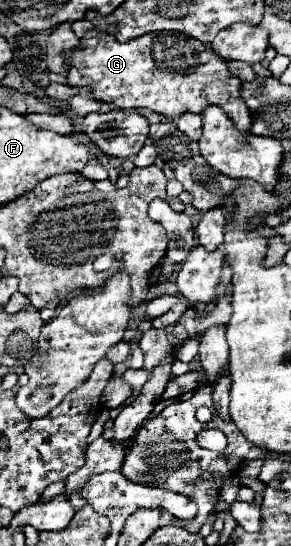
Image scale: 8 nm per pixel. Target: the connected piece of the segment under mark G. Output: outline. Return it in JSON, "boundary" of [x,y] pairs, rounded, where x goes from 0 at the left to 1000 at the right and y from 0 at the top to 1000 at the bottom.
{"boundary":[[[333,53],[299,59],[289,68],[333,71],[347,66],[368,73],[340,73],[333,84],[251,88],[223,95],[237,158],[306,158],[326,183],[388,190],[430,205],[505,198],[581,216],[629,205],[691,209],[711,190],[746,190],[780,209],[808,211],[804,227],[821,240],[856,242],[863,205],[821,176],[828,147],[780,128],[773,110],[732,92],[698,92],[698,77],[615,59],[491,62],[430,81]]]}

